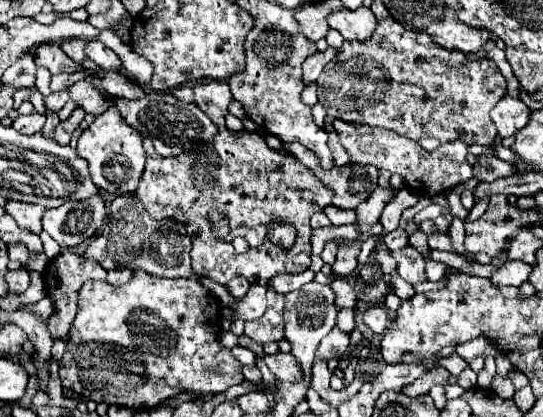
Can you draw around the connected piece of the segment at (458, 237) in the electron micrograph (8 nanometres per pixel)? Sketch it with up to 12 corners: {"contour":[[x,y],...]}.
{"contour":[[453,219],[449,237],[451,253],[475,263],[475,257],[465,249],[464,220]]}

